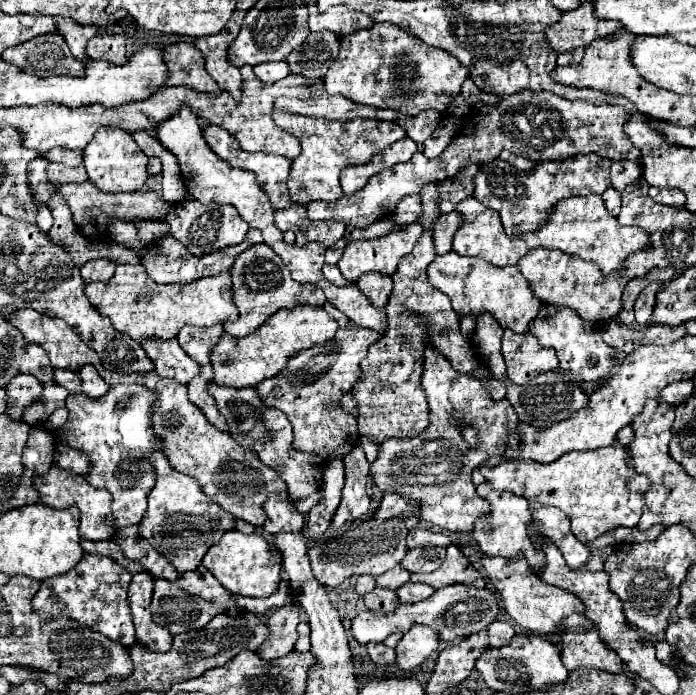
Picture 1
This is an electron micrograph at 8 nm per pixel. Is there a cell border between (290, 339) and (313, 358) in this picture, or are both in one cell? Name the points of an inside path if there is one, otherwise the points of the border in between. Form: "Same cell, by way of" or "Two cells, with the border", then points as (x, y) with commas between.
Two cells, with the border (284, 370), (286, 365), (292, 360), (292, 357), (295, 357), (298, 353), (334, 340)

